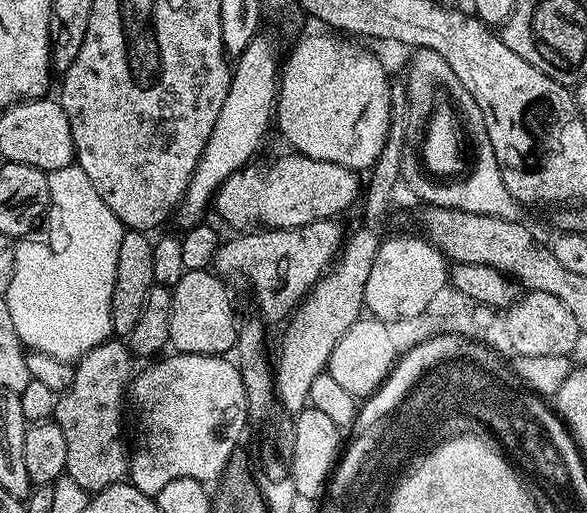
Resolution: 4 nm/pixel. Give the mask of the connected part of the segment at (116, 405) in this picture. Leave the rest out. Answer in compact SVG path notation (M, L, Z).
M109 338L104 344L98 344L93 350L89 350L89 354L85 354L74 365L75 377L70 386L67 387L67 391L59 396L59 401L55 407L54 421L61 426L61 434L65 434L65 466L67 467L65 476L66 479L71 479L81 491L87 492L86 494L94 494L105 490L109 486L120 483L128 475L129 472L129 440L123 437L123 408L125 412L125 401L129 396L129 389L133 377L136 375L137 367L136 357L133 355L130 347L122 339Z

